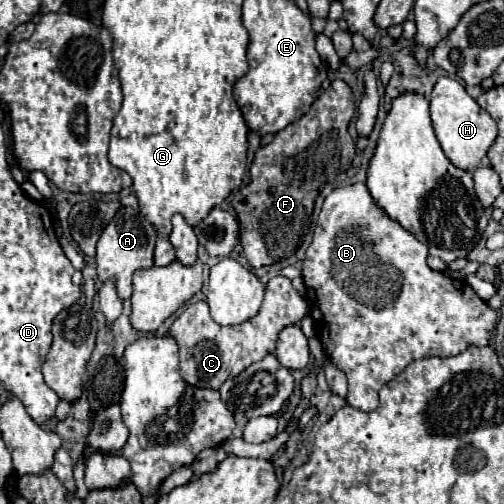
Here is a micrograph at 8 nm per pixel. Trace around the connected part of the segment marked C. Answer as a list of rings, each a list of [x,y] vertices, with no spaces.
[[[273,276],[265,288],[265,300],[261,310],[243,324],[221,326],[211,314],[207,302],[189,304],[169,328],[169,336],[177,340],[181,358],[181,376],[189,386],[219,390],[227,378],[235,378],[247,366],[263,360],[267,354],[275,352],[277,336],[283,328],[297,324],[307,314],[307,302],[291,286],[285,276]]]

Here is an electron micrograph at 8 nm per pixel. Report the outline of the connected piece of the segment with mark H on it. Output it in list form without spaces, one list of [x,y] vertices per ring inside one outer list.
[[[441,76],[431,92],[431,120],[433,120],[433,128],[435,128],[437,140],[445,152],[445,156],[457,168],[463,168],[467,172],[473,172],[481,164],[491,142],[497,138],[497,124],[491,118],[491,114],[487,114],[487,110],[483,110],[465,92],[461,82],[457,82],[449,76]]]

